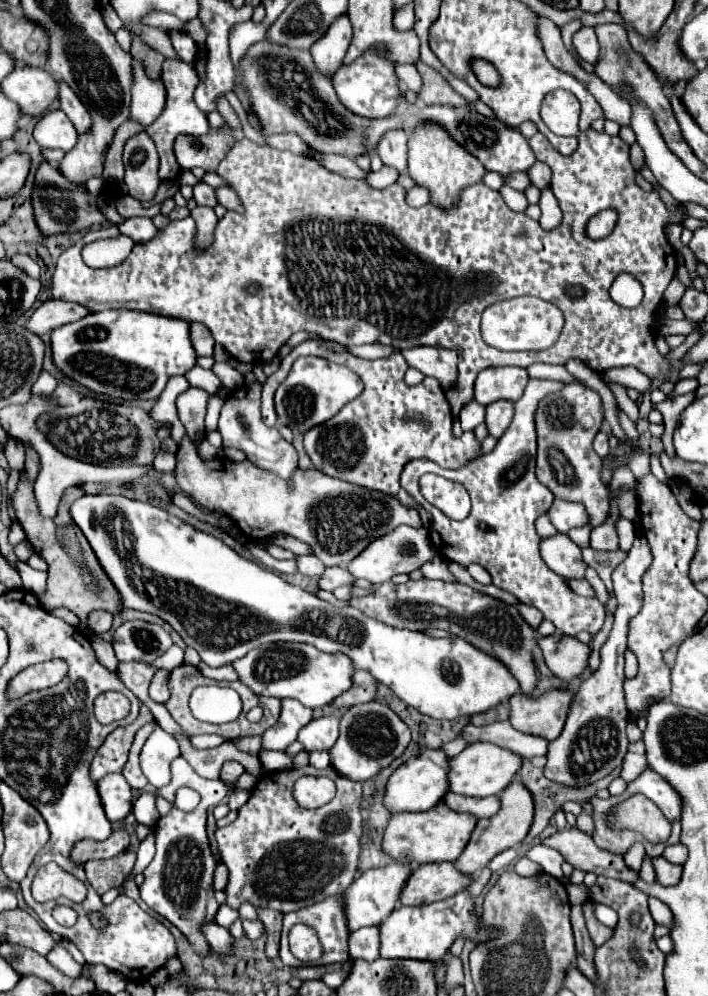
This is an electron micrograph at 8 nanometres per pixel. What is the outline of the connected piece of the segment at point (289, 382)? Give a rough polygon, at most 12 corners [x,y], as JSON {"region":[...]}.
{"region":[[298,357],[276,389],[280,425],[306,433],[362,393],[360,377]]}

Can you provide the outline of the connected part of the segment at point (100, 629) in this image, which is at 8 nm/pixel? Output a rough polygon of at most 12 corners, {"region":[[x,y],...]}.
{"region":[[92,613],[88,623],[96,635],[112,629],[112,613]]}

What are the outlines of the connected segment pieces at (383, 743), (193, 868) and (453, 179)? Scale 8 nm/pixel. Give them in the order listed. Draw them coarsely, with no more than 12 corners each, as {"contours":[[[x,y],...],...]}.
{"contours":[[[386,705],[350,707],[328,751],[332,767],[366,781],[410,743]],[[182,755],[158,795],[178,787],[202,799],[156,823],[156,855],[140,895],[190,939],[218,911],[206,811],[228,785],[200,777]],[[442,125],[408,139],[408,175],[450,207],[486,169]]]}

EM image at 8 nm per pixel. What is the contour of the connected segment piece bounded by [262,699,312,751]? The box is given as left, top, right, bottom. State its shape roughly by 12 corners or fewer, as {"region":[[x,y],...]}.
{"region":[[282,701],[280,719],[262,735],[262,747],[286,749],[312,709]]}

